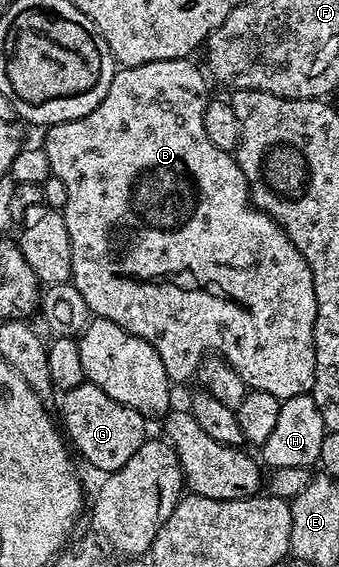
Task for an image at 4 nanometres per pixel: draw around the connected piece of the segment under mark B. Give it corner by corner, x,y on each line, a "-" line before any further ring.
178,58
116,69
109,92
105,92
101,104
97,104
93,112
72,122
58,122
46,131
47,139
42,139
41,145
49,156
52,175
60,178
65,183
65,192
69,192
69,200
62,212
65,228
69,232
71,281
75,283
77,292
85,296
87,309
94,317
113,320
113,324
121,324
121,328
133,336
141,336
141,340
153,344
172,383
187,382
190,378
192,381
198,375
204,358
218,356
233,367
250,389
269,392
269,396
277,396
281,400
310,394
315,379
315,317
319,311
313,288
313,272
282,226
252,206
251,193
238,162
228,151
217,148
217,144
213,144
206,135
208,79
204,71
199,71
193,63
186,58

